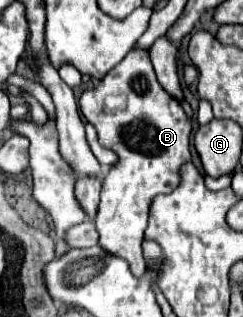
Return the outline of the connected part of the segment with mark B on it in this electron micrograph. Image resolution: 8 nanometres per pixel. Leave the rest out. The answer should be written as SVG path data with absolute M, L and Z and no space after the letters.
M129 51L119 67L113 67L101 83L79 99L81 113L95 125L99 141L119 155L119 163L103 179L101 203L95 217L99 247L129 263L135 277L143 275L143 231L149 203L159 193L171 193L179 185L179 167L191 161L191 121L183 105L157 81L147 51Z

